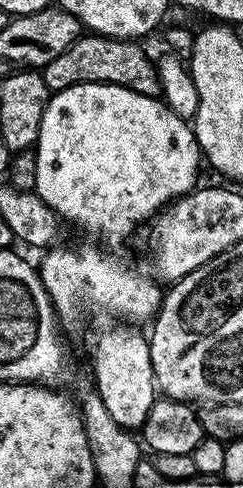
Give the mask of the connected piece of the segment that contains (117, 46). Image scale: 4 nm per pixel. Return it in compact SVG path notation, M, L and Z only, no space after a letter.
M81 35L62 55L50 59L42 70L46 87L52 93L60 93L72 85L98 83L99 85L121 85L139 93L156 95L160 92L160 80L156 78L156 61L148 58L143 44L132 39Z

